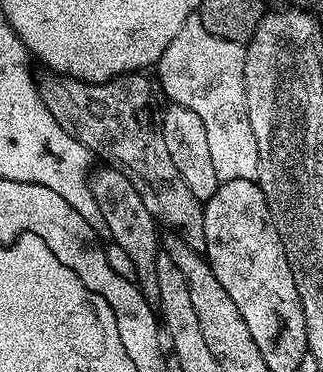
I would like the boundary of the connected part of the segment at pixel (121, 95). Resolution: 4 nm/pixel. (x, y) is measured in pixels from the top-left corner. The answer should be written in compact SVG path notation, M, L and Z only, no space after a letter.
M53 71L43 74L43 77L37 78L38 94L42 97L44 107L52 111L52 119L56 119L56 123L60 123L60 127L64 127L68 135L84 143L84 147L90 150L95 158L103 157L107 166L126 176L136 187L136 191L140 191L144 207L148 207L155 221L163 226L171 225L174 228L171 230L176 231L177 236L182 237L188 247L192 247L192 251L205 254L204 205L196 199L196 195L192 195L192 190L188 183L184 183L180 171L176 171L176 163L172 163L172 155L168 155L168 147L164 147L159 126L155 118L154 121L150 118L150 81L146 78L147 74L142 71L126 73L123 77L115 77L113 81L106 81L103 85L88 83Z

